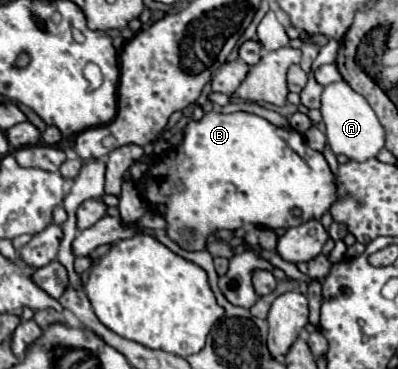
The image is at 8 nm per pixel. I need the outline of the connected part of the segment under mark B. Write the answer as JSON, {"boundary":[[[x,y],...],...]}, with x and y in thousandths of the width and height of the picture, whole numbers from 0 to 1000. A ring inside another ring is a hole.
{"boundary":[[[525,301],[500,328],[480,322],[460,350],[460,377],[450,398],[420,404],[405,425],[405,442],[374,453],[354,491],[359,534],[389,572],[405,583],[410,539],[410,588],[420,599],[420,637],[455,669],[480,680],[505,680],[520,669],[520,642],[545,621],[601,621],[611,610],[666,610],[681,621],[721,621],[756,610],[776,593],[807,593],[812,577],[832,566],[847,539],[847,496],[832,469],[817,425],[802,409],[786,409],[756,360],[741,350],[701,350],[671,322],[636,306],[545,306]],[[736,566],[751,566],[756,583],[736,583]],[[480,621],[490,653],[465,653],[460,626]]]}

